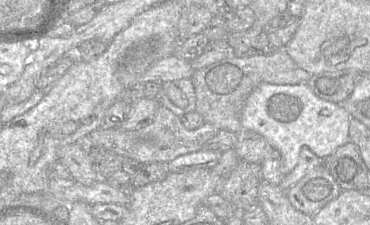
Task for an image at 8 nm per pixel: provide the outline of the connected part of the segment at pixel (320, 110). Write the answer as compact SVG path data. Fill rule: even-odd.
M262 83L245 101L240 120L244 130L262 135L280 152L284 172L288 174L298 163L303 147L308 147L323 160L338 147L347 144L350 141L351 118L342 104L319 98L307 83L296 85Z

